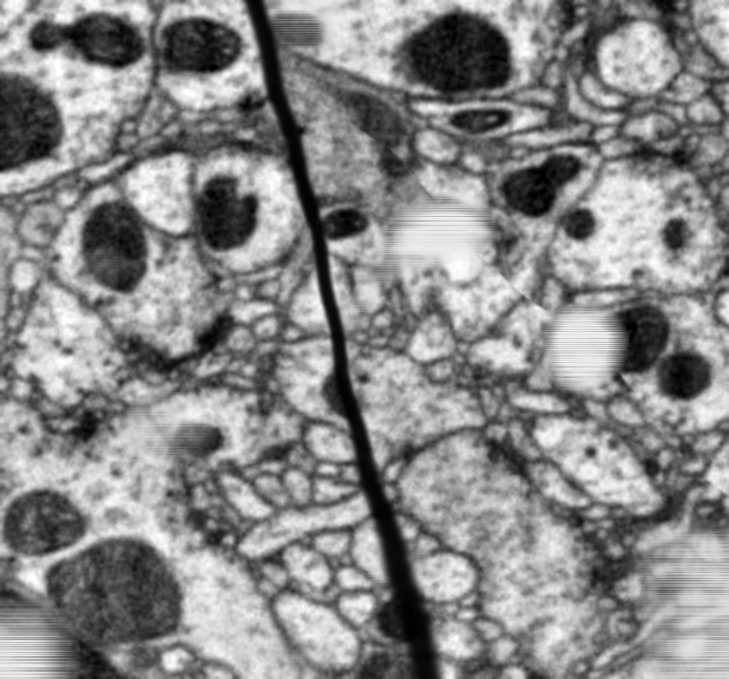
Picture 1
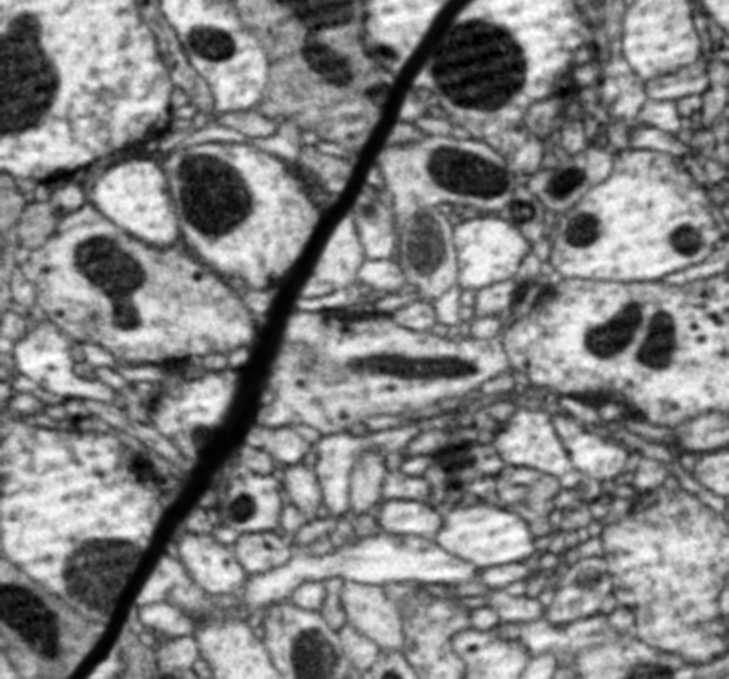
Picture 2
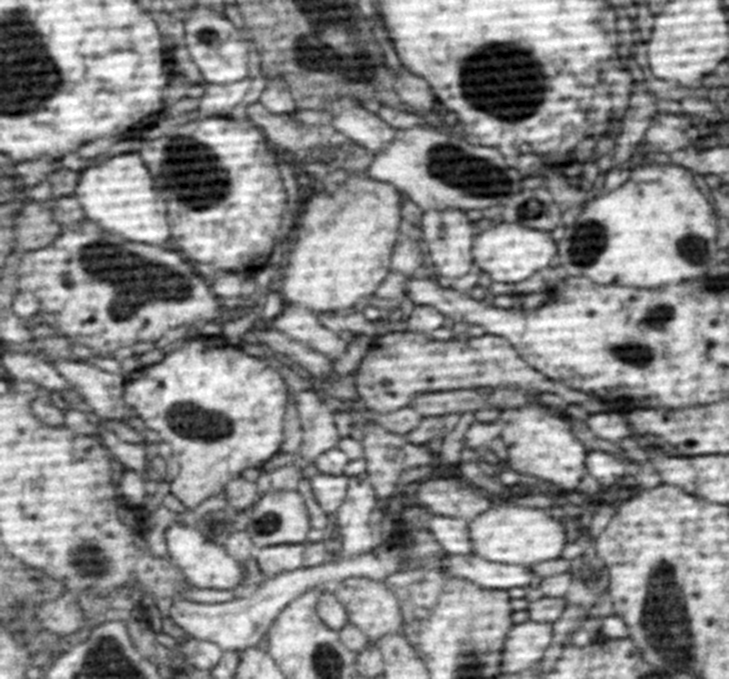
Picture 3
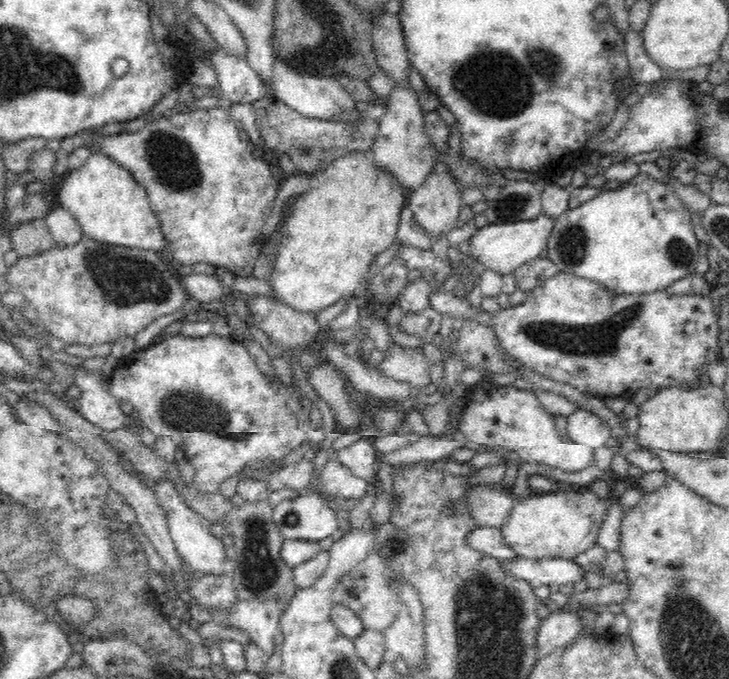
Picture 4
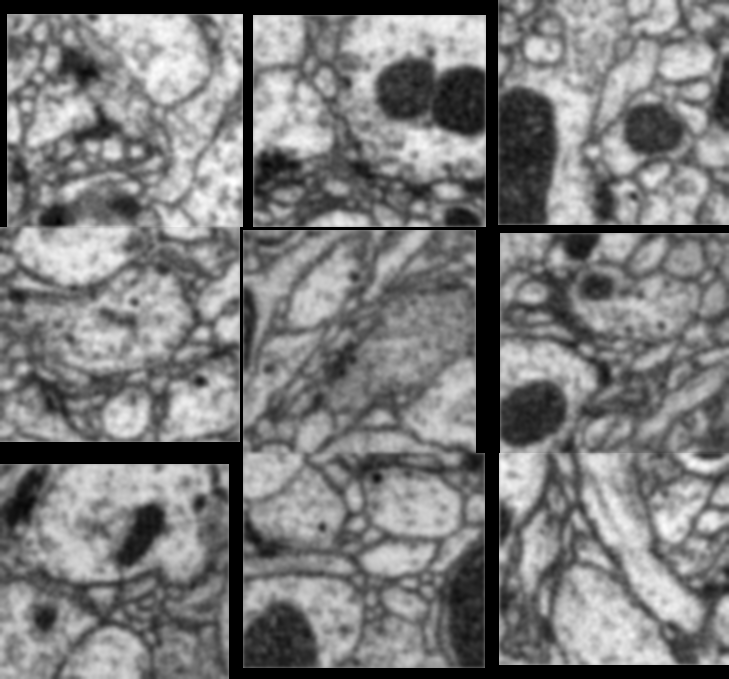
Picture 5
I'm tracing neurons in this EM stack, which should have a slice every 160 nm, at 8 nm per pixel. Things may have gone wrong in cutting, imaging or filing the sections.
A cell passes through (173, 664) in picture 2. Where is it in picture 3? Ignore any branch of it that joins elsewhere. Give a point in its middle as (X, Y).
(204, 655)

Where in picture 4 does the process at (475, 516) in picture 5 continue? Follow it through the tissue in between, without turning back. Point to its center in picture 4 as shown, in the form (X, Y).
(490, 507)

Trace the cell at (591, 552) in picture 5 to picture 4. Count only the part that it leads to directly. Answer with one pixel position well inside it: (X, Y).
(312, 144)

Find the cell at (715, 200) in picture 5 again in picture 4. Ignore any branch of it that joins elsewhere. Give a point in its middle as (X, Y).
(262, 620)

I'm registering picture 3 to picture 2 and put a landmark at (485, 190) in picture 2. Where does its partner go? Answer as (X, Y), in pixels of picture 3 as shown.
(499, 199)

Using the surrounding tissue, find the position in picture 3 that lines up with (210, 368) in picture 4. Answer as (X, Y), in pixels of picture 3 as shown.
(225, 369)

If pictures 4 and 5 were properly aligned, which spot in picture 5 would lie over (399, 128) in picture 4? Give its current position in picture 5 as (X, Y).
(570, 568)

